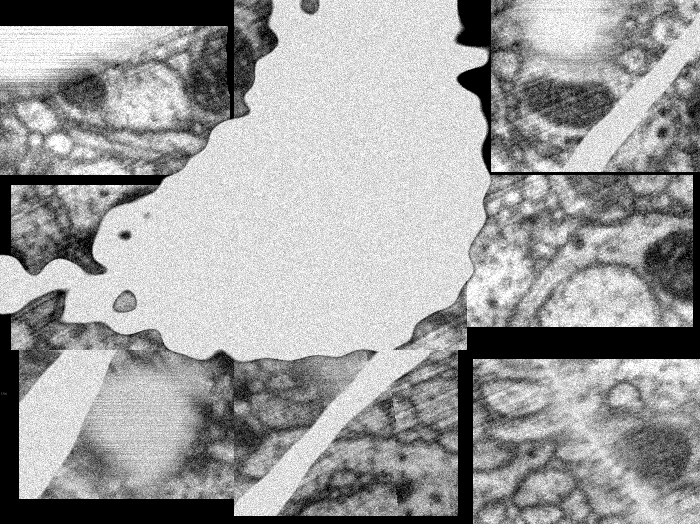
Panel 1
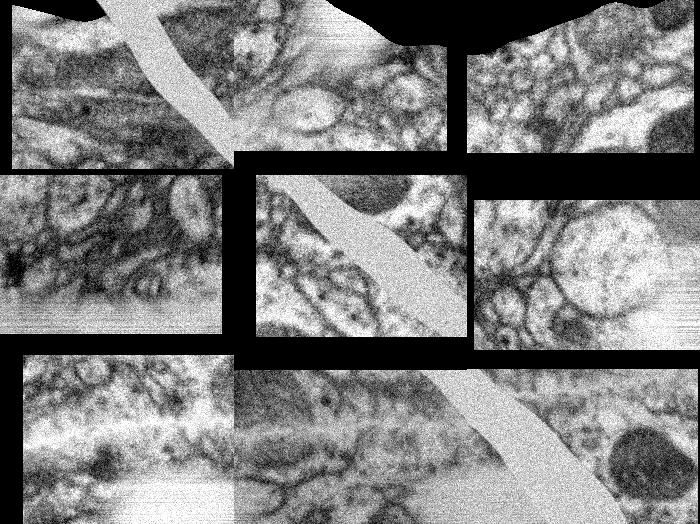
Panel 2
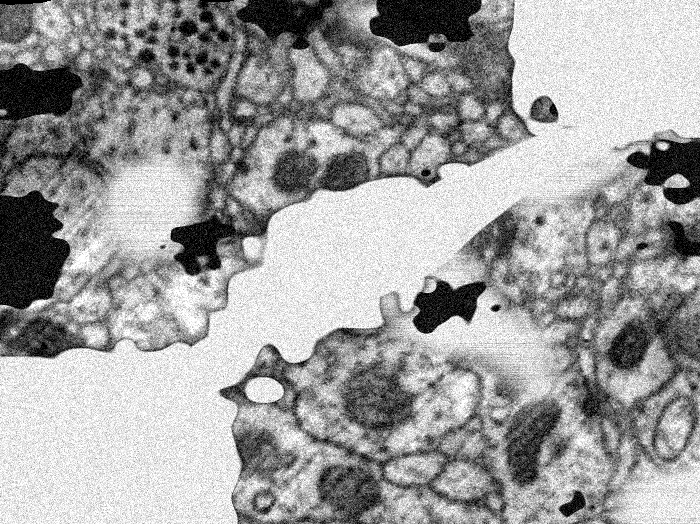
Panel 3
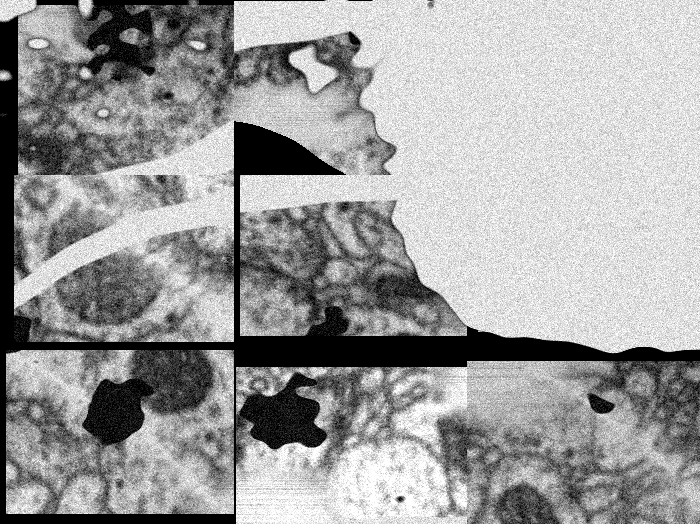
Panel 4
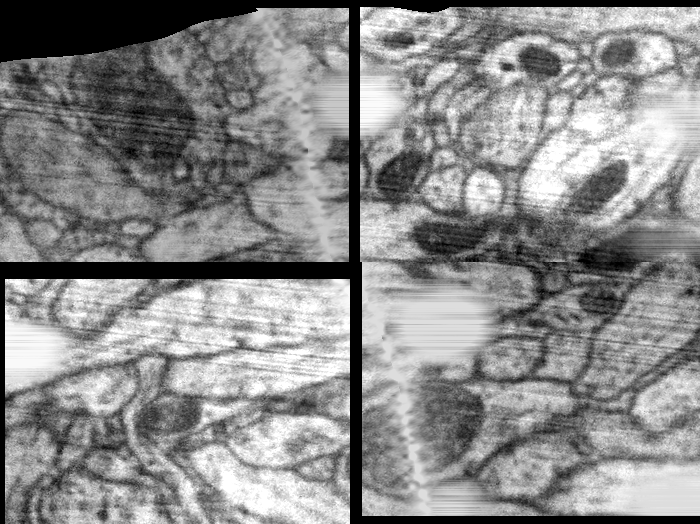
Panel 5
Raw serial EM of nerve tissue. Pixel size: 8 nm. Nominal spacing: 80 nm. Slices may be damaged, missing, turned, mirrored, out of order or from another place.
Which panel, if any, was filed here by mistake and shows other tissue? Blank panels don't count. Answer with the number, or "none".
5

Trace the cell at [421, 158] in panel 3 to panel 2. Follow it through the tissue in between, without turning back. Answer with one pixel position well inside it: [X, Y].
[188, 202]

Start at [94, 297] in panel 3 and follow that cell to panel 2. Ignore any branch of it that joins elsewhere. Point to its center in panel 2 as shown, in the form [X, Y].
[544, 301]

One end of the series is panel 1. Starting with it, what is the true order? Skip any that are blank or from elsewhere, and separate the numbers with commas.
1, 2, 4, 3

